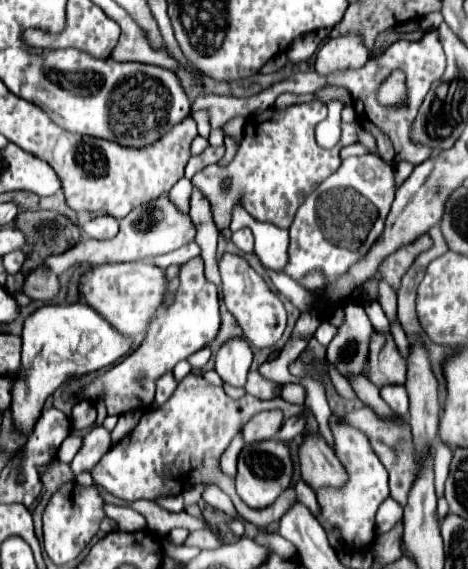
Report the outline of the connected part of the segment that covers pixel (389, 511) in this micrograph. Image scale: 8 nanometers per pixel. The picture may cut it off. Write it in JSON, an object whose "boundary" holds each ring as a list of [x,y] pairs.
{"boundary":[[[389,496],[389,498],[379,506],[379,510],[377,510],[377,532],[379,532],[379,534],[389,532],[401,518],[403,518],[403,508],[401,508],[401,504]]]}

